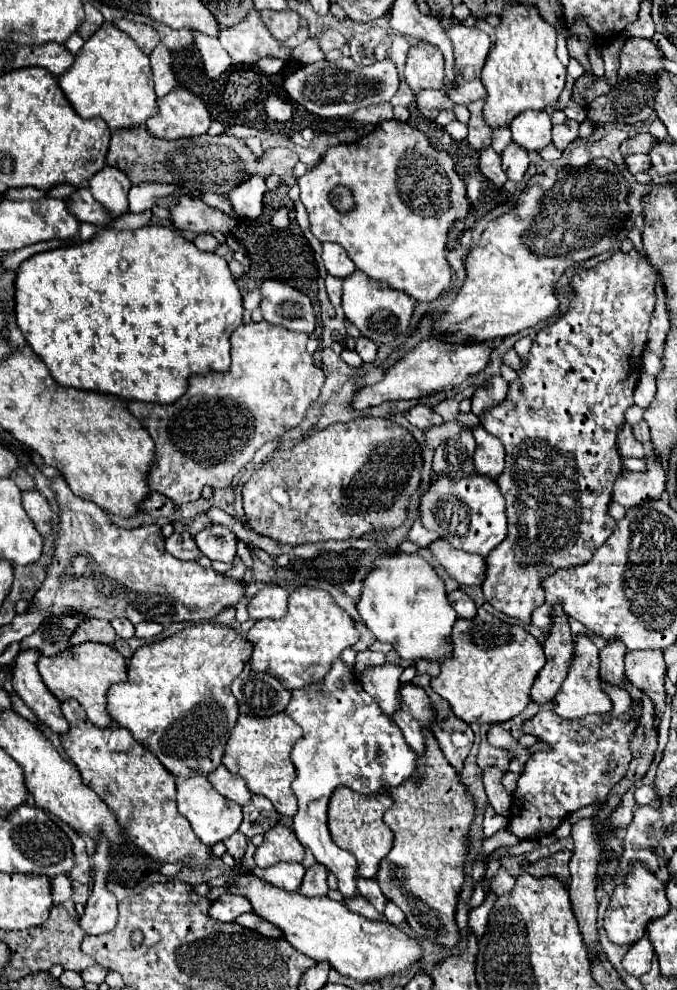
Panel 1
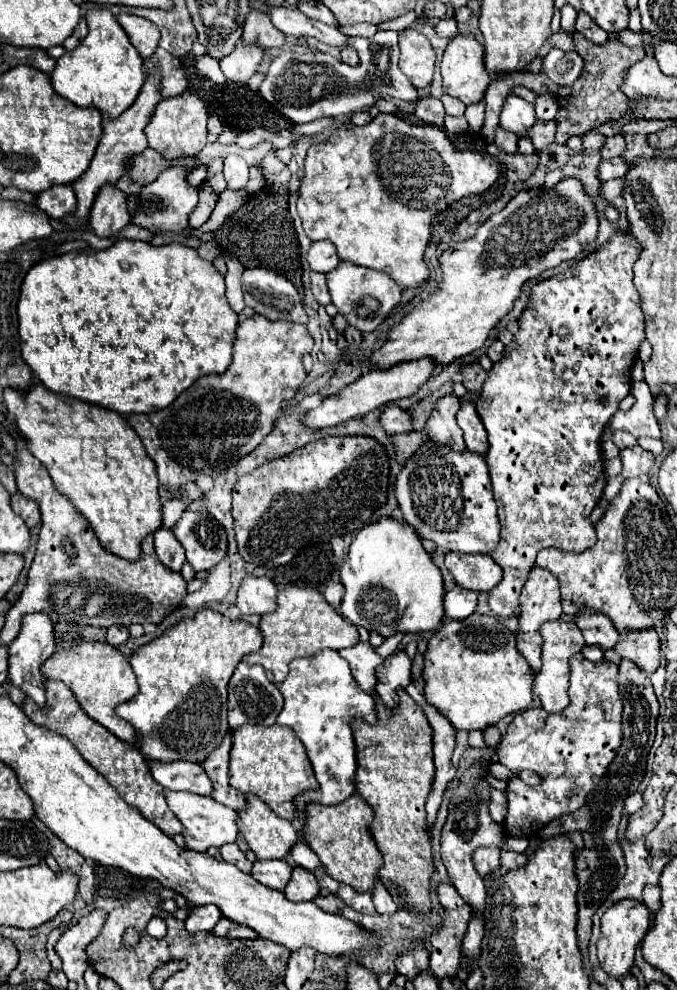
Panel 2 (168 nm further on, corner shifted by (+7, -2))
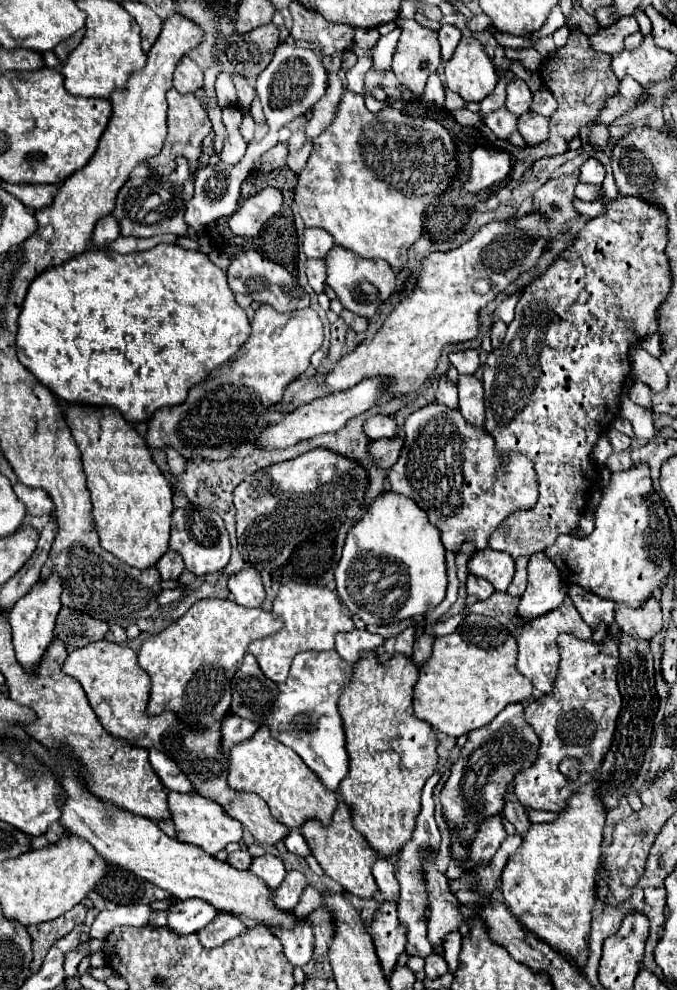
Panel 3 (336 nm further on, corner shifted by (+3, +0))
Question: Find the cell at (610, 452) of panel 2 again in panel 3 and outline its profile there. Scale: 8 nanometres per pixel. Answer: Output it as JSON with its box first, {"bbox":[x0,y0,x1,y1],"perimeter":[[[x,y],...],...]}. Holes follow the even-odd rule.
{"bbox":[594,435,614,465],"perimeter":[[[602,435],[602,439],[598,441],[598,445],[596,445],[596,449],[594,449],[594,461],[596,461],[598,465],[602,465],[612,453],[614,453],[614,449],[612,449],[612,445],[610,445],[608,435]]]}

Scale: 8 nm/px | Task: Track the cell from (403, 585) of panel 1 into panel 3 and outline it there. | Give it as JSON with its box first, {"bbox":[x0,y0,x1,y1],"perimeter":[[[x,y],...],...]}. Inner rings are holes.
{"bbox":[336,493,446,625],"perimeter":[[[382,493],[374,499],[368,513],[348,531],[342,559],[336,567],[336,591],[340,601],[366,623],[366,611],[374,625],[392,625],[402,619],[414,617],[416,609],[432,609],[446,595],[446,565],[444,565],[444,547],[438,539],[438,529],[430,525],[426,513],[412,501],[402,495]]]}

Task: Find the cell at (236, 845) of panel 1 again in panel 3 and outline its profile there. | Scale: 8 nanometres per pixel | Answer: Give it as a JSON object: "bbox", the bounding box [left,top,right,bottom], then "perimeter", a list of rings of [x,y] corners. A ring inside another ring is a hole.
{"bbox":[226,841,254,869],"perimeter":[[[240,841],[238,845],[240,845],[240,849],[234,851],[234,853],[230,853],[226,861],[228,861],[232,867],[236,867],[236,869],[248,869],[248,867],[252,865],[252,859],[254,859],[254,857],[248,853],[244,841]]]}

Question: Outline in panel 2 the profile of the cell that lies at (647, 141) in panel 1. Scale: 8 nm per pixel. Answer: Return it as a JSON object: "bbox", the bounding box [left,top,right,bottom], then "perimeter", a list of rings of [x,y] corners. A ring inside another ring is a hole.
{"bbox":[602,135,624,159],"perimeter":[[[612,135],[604,139],[602,147],[602,159],[614,159],[624,151],[624,137],[622,135]]]}

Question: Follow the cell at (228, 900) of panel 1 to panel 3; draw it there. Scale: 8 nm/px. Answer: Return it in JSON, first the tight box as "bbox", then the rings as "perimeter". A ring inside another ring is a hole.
{"bbox":[168,899,218,935],"perimeter":[[[202,899],[178,901],[178,903],[174,903],[174,907],[168,913],[170,913],[168,925],[178,935],[198,933],[202,927],[206,927],[210,923],[210,919],[214,919],[218,915],[218,911]]]}

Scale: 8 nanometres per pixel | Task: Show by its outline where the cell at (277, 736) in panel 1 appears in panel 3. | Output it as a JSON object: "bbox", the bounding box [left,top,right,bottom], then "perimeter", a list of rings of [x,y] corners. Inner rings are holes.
{"bbox":[228,725,338,829],"perimeter":[[[260,725],[258,731],[246,739],[246,743],[240,743],[234,747],[234,751],[230,751],[228,783],[232,789],[258,793],[268,803],[272,815],[288,829],[300,829],[300,825],[312,817],[326,825],[330,823],[338,805],[336,793],[326,791],[322,781],[306,767],[306,763],[302,763],[300,755],[278,743],[266,725]]]}

